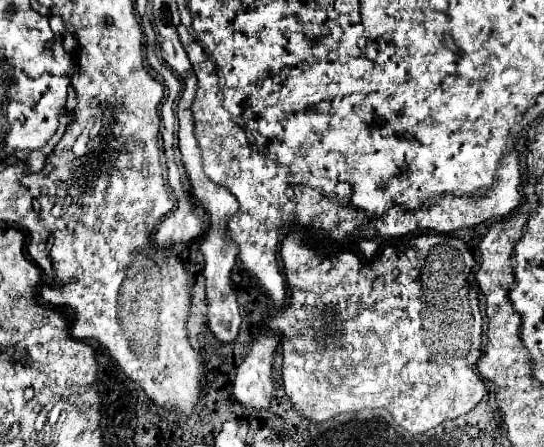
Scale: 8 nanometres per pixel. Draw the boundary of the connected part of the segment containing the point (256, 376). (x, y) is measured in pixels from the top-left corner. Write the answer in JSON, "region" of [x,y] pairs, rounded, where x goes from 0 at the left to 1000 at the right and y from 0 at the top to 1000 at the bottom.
{"region":[[[511,749],[471,758],[456,799],[430,843],[430,888],[463,915],[493,915],[504,875],[504,790],[515,767]]]}

